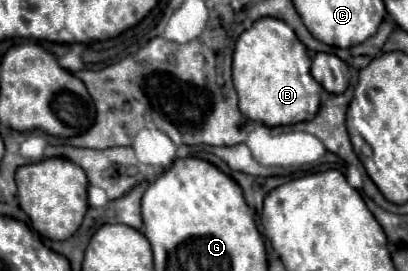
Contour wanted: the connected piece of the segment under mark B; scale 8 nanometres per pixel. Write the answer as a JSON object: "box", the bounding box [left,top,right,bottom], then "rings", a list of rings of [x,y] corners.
{"box":[233,18,321,126],"rings":[[[259,18],[249,30],[245,30],[235,46],[233,54],[233,84],[239,96],[239,110],[255,122],[265,126],[287,126],[303,120],[313,120],[321,102],[321,84],[311,76],[311,58],[307,48],[299,42],[291,26],[279,18]]]}

